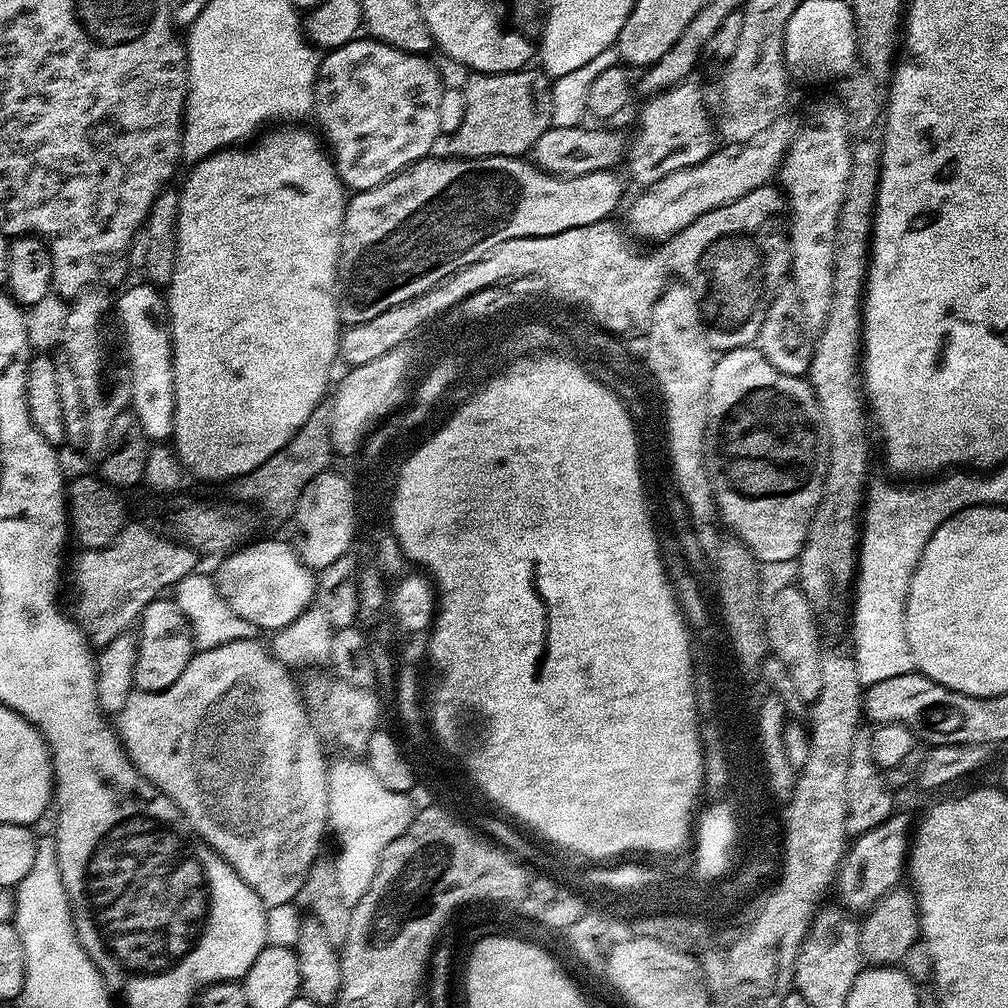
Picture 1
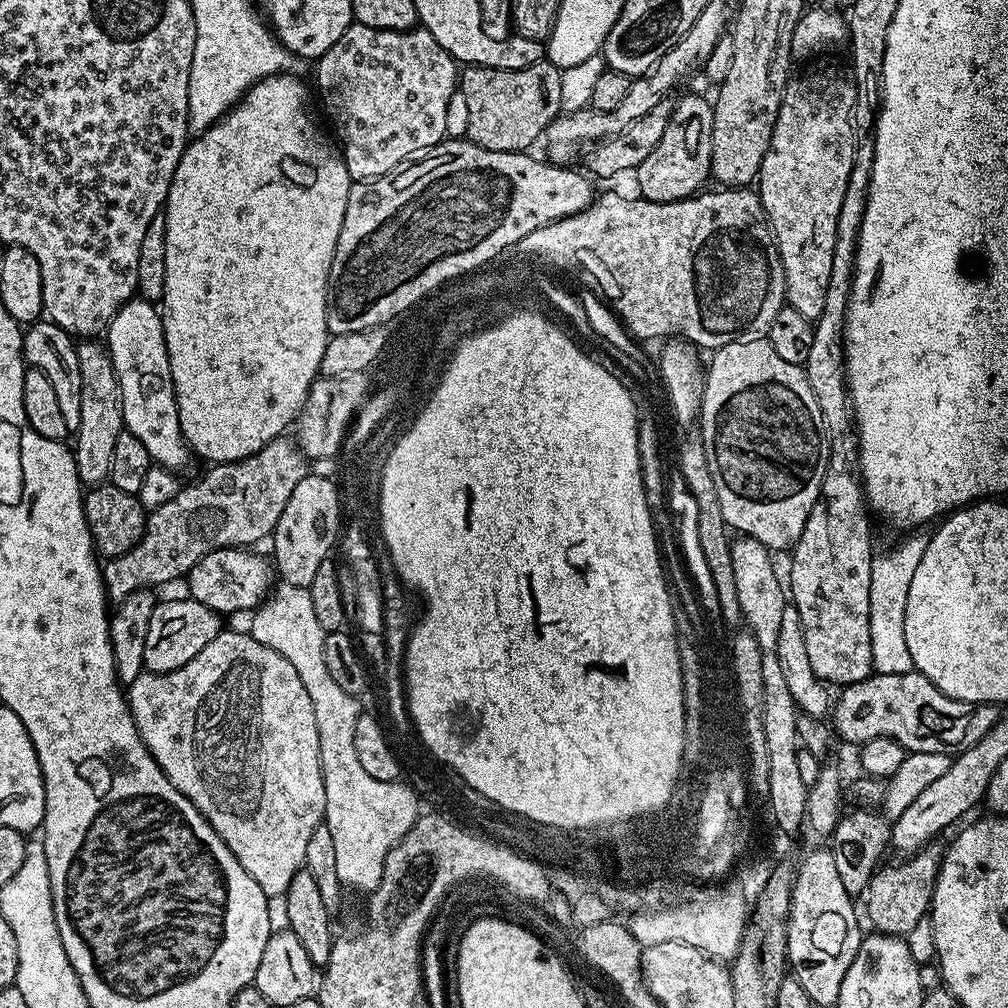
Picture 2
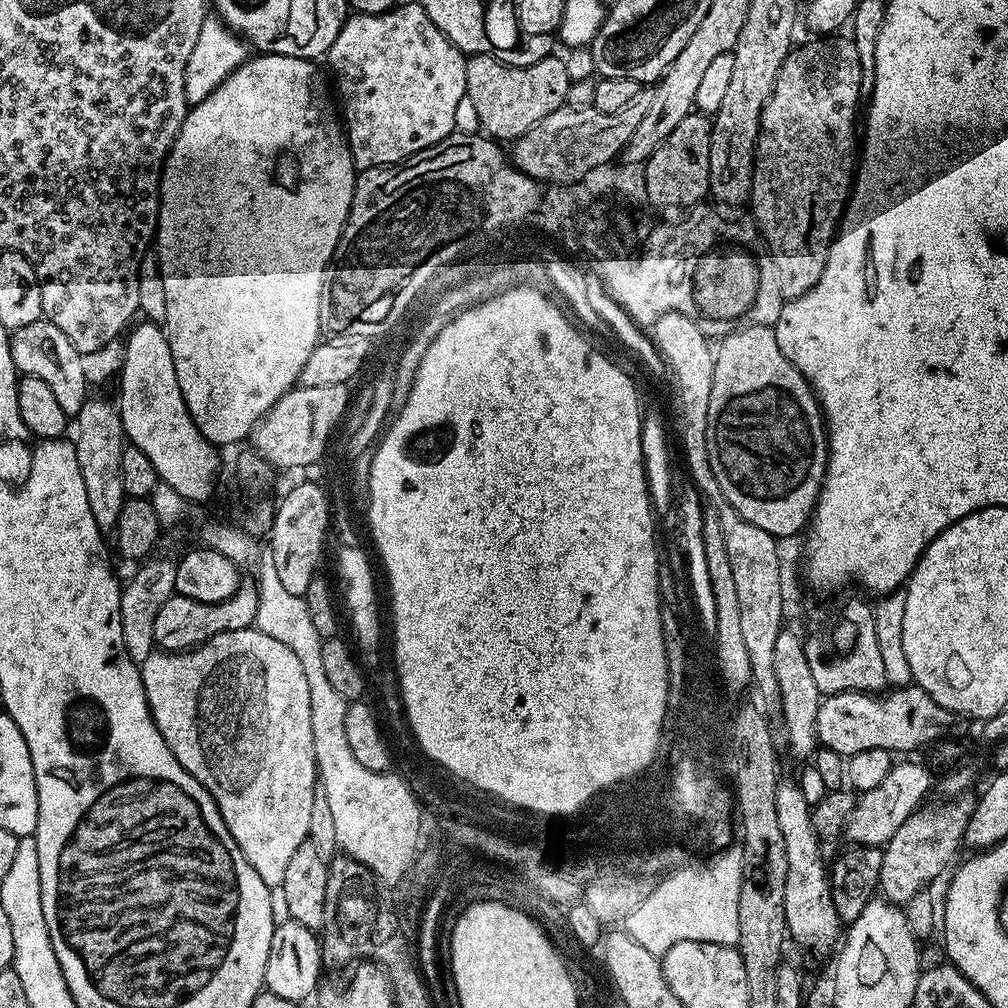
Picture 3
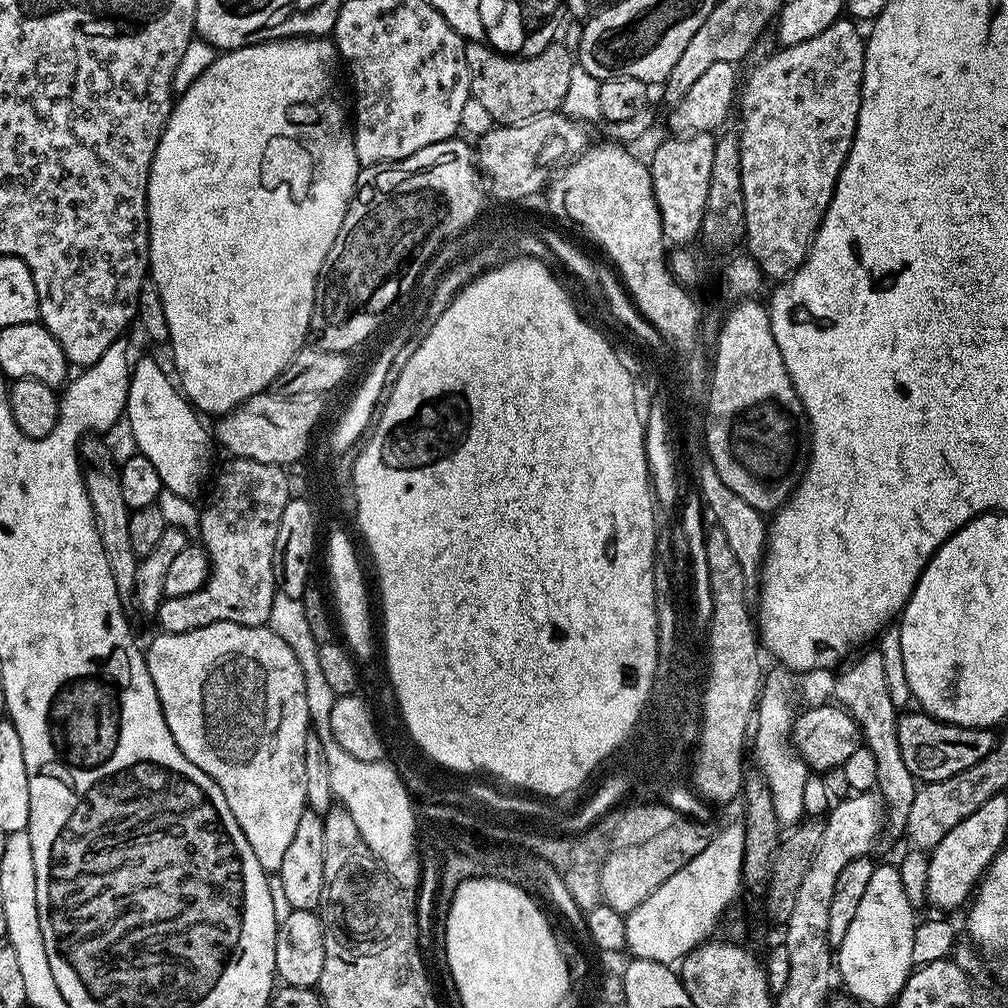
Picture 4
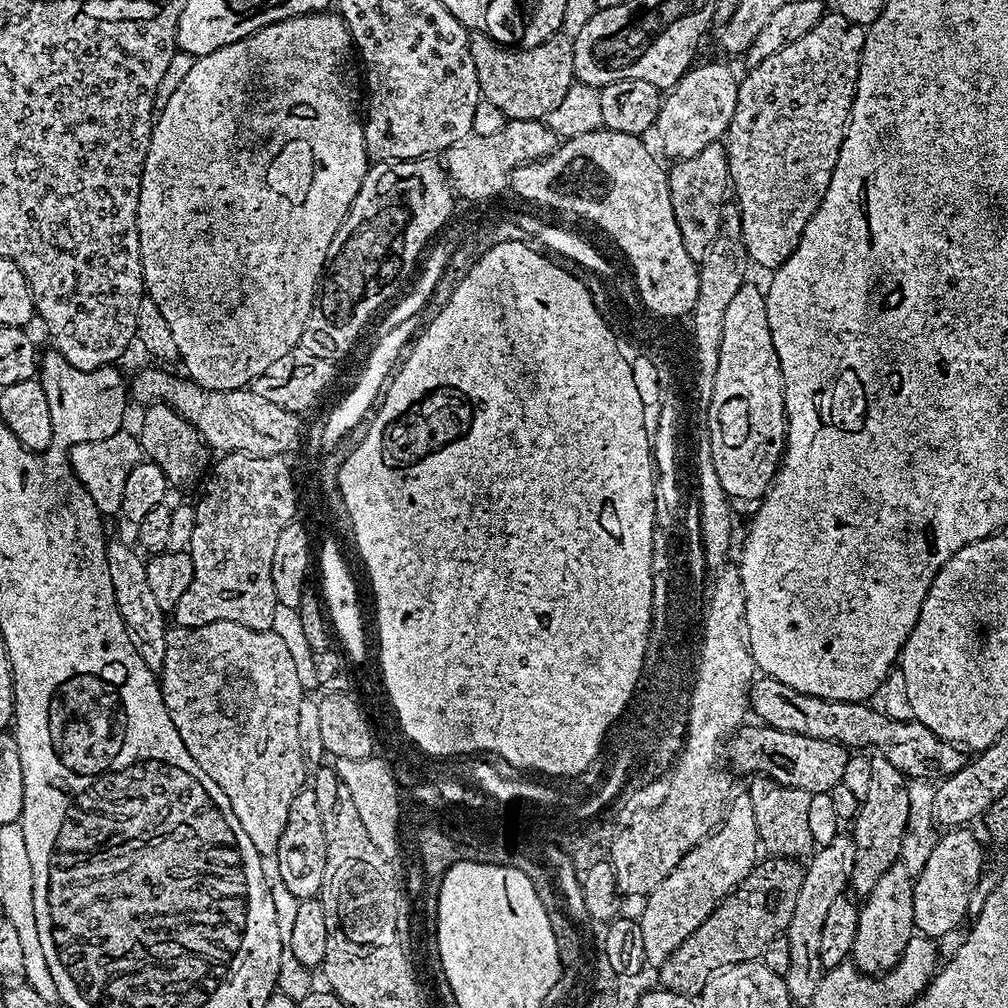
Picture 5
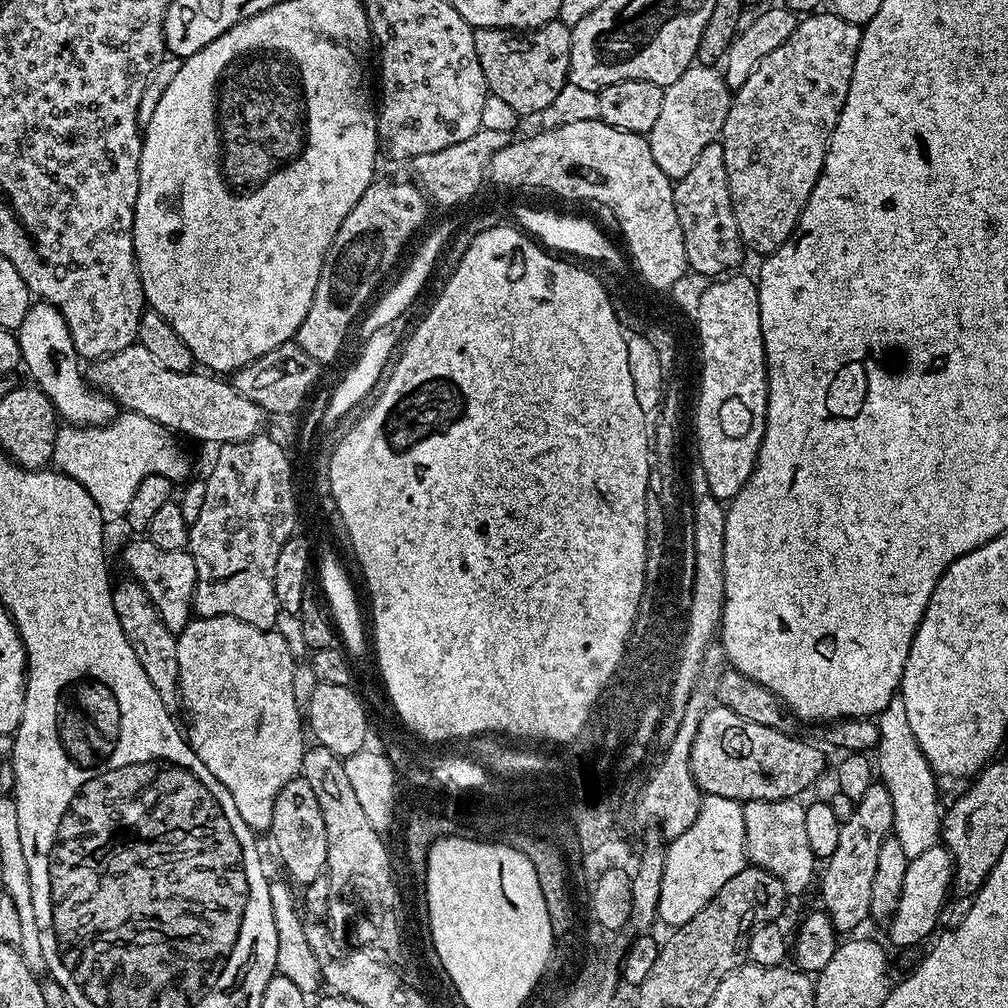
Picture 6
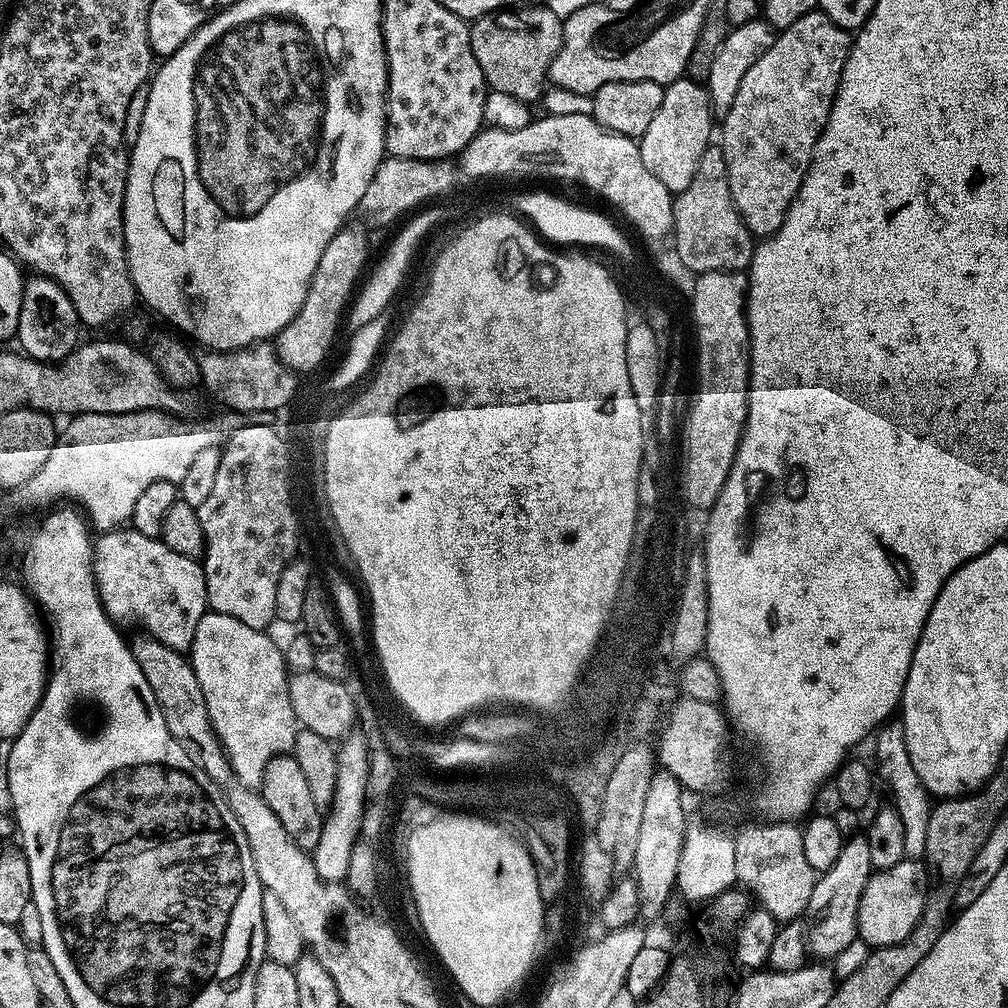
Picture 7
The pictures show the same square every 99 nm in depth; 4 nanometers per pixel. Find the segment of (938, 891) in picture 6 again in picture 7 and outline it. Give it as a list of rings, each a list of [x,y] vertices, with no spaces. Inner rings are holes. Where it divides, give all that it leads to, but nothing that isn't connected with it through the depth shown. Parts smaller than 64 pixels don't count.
[[[905,858],[890,868],[873,871],[868,878],[868,885],[864,887],[864,897],[860,899],[863,923],[865,925],[874,923],[876,912],[881,912],[884,916],[893,916],[896,919],[896,928],[888,924],[881,930],[879,940],[881,945],[896,944],[899,940],[910,938],[910,934],[924,916],[924,906],[930,895],[929,869],[923,863],[921,864],[911,858]]]

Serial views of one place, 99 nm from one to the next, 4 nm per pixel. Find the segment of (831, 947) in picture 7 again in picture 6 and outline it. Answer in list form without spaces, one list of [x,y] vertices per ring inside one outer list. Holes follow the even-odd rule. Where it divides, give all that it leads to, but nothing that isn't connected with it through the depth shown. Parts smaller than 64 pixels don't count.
[[[874,782],[862,798],[855,801],[853,810],[840,825],[838,834],[838,850],[827,857],[819,879],[820,900],[823,911],[834,922],[837,933],[852,934],[872,915],[870,898],[874,890],[874,870],[878,870],[878,850],[882,850],[882,842],[892,832],[894,806],[883,783]],[[824,876],[824,878],[823,878]],[[848,932],[848,933],[844,933]]]

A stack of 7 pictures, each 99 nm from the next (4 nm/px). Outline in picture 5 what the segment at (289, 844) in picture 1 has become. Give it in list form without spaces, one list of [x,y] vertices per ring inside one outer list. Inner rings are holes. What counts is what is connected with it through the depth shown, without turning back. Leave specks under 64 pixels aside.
[[[210,622],[206,626],[197,628],[182,628],[179,626],[169,627],[166,634],[166,658],[162,670],[158,674],[160,682],[160,693],[166,702],[166,710],[170,714],[170,722],[174,722],[174,730],[186,742],[186,750],[190,750],[190,758],[222,786],[222,794],[230,798],[230,807],[234,809],[234,814],[238,822],[242,822],[242,830],[246,830],[246,835],[250,837],[250,842],[254,842],[254,850],[258,850],[261,857],[268,858],[275,853],[278,846],[278,838],[282,838],[282,830],[286,826],[286,814],[290,814],[290,802],[305,787],[304,770],[306,763],[302,756],[301,744],[298,743],[298,706],[306,697],[304,688],[298,682],[298,673],[294,666],[294,661],[290,659],[290,654],[286,651],[286,645],[278,634],[263,632],[262,630],[250,630],[246,626],[238,626],[238,622]]]

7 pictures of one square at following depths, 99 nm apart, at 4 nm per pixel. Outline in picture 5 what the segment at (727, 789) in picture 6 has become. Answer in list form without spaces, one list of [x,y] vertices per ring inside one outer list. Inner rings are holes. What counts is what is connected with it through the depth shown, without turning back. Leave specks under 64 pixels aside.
[[[741,726],[726,741],[726,764],[733,773],[763,774],[769,780],[807,792],[832,792],[843,781],[850,752],[826,738],[810,738],[767,726]]]

